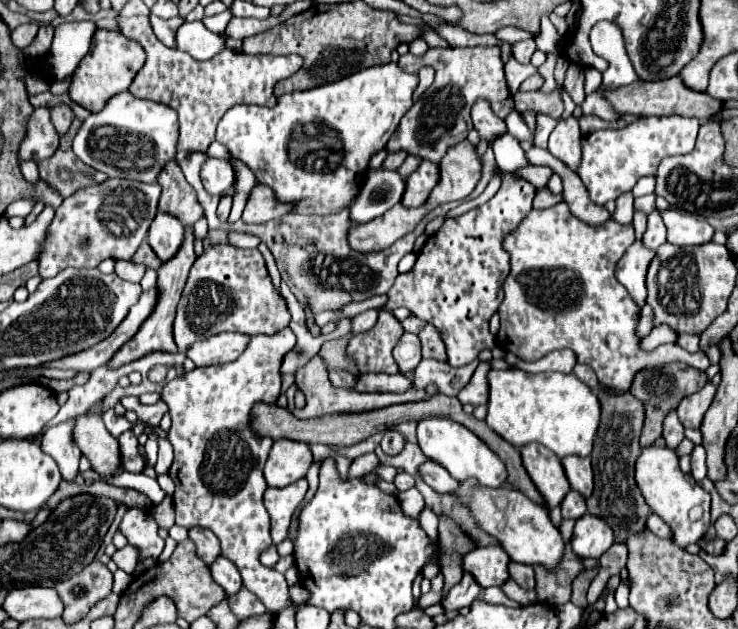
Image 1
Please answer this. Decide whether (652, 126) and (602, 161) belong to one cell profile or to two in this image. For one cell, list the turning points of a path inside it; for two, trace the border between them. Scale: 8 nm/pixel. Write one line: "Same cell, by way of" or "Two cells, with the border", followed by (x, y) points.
Same cell, by way of (625, 142)

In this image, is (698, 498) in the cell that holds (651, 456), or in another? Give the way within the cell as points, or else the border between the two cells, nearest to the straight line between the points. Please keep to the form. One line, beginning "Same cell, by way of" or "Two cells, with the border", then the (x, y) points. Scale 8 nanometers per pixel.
Same cell, by way of (666, 468), (695, 498)

